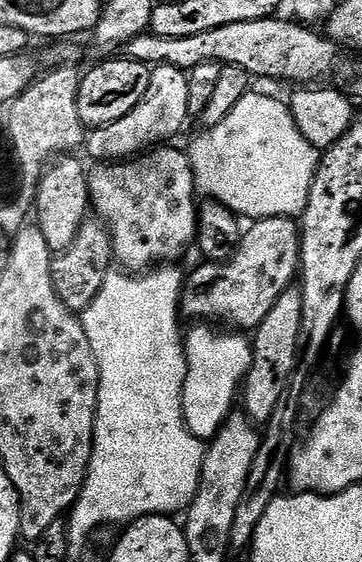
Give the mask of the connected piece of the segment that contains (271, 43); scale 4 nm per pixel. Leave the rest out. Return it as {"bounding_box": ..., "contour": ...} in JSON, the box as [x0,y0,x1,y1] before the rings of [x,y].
{"bounding_box":[125,16,340,83],"contour":[[[278,16],[262,17],[256,21],[245,23],[229,23],[225,27],[217,27],[213,31],[201,31],[201,35],[185,35],[185,39],[165,39],[150,31],[142,33],[137,39],[125,47],[126,56],[145,65],[172,65],[184,71],[190,71],[201,63],[218,61],[220,65],[239,65],[252,78],[276,77],[279,81],[301,81],[297,83],[315,83],[318,77],[327,77],[339,65],[340,46],[328,39],[322,32],[314,33],[314,28],[300,23],[298,20],[278,21]]]}

